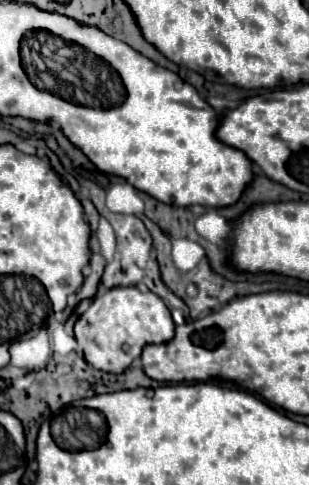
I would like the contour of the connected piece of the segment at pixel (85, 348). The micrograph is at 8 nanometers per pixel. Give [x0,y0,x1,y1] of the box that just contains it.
[74,287,174,373]

